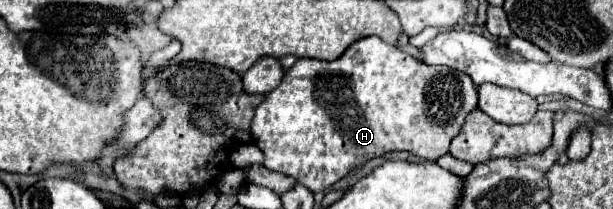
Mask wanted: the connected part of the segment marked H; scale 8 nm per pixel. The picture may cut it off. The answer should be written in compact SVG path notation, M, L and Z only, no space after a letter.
M370 36L350 44L348 50L332 62L298 58L296 64L286 70L280 86L266 94L266 100L256 108L252 136L264 152L264 166L290 174L308 190L318 192L330 188L354 168L388 152L412 152L420 158L438 160L448 154L452 138L460 132L464 118L476 106L478 92L466 74L448 70L446 66L424 66L400 48Z

